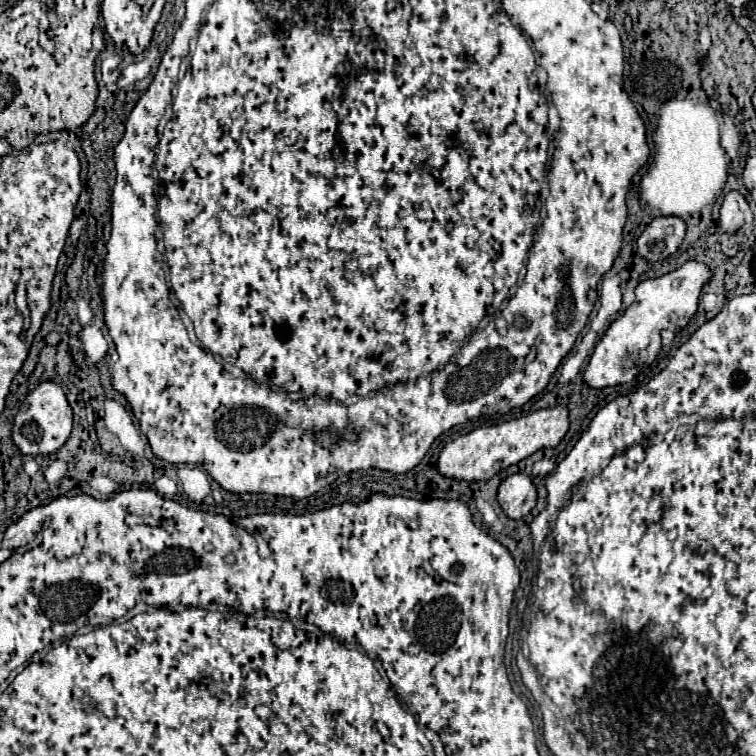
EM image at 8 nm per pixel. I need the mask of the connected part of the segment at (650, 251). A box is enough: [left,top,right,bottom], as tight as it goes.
[637,216,687,262]

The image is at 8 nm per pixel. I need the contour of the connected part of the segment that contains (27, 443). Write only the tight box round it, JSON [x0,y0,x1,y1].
[13,380,73,454]

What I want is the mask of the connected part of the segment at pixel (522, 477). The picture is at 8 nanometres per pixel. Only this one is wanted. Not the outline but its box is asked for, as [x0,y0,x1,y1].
[499,474,537,520]

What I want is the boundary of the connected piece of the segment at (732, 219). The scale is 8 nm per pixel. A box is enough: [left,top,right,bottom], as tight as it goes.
[721,190,753,232]

